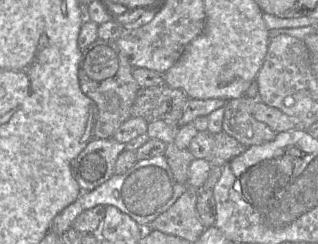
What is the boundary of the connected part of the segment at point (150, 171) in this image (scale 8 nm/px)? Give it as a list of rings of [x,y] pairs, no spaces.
[[[158,155],[137,161],[122,174],[114,174],[105,183],[92,191],[80,194],[80,204],[84,210],[97,205],[112,205],[130,216],[141,227],[147,227],[158,216],[166,212],[187,190],[188,185],[179,183],[172,174],[167,159]]]

